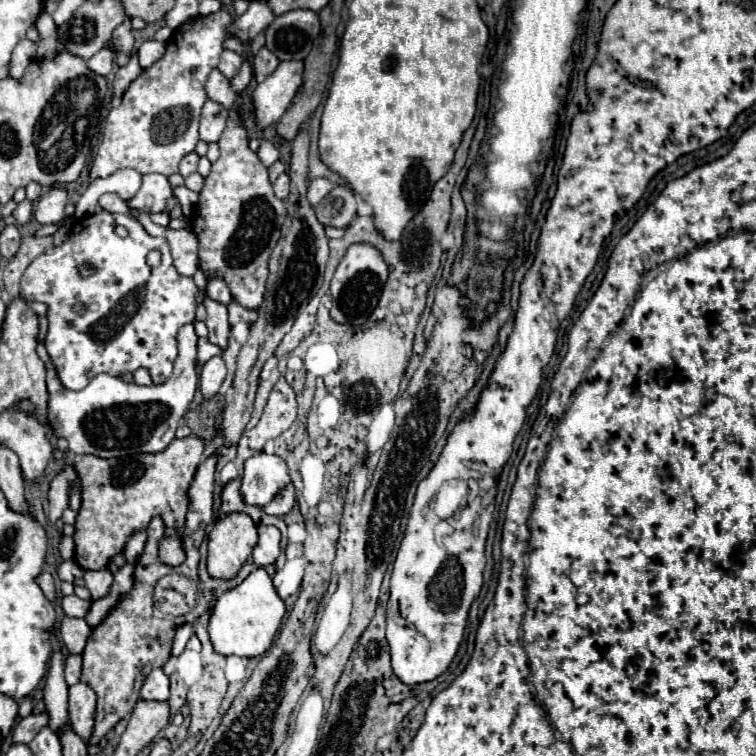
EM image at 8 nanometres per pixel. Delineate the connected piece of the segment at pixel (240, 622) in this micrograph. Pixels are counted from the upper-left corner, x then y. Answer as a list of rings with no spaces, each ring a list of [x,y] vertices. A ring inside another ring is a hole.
[[[264,568],[254,570],[240,586],[228,590],[218,598],[208,624],[214,650],[222,656],[236,654],[236,656],[252,658],[264,654],[272,644],[284,614],[286,614],[286,606],[278,596],[268,572]]]

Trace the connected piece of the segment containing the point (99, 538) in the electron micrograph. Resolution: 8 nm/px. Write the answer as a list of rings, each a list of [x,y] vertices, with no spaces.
[[[188,436],[188,438],[174,438],[170,442],[170,446],[162,452],[156,454],[138,454],[134,460],[120,460],[120,458],[98,458],[98,456],[78,456],[74,462],[74,470],[80,478],[82,484],[82,506],[80,512],[76,516],[74,522],[74,560],[78,562],[80,568],[84,570],[98,570],[98,568],[108,568],[110,558],[114,558],[116,554],[120,554],[124,550],[124,544],[128,542],[128,538],[138,532],[144,530],[148,526],[148,522],[152,520],[152,516],[160,514],[164,518],[166,526],[166,534],[160,541],[158,557],[164,564],[182,564],[184,560],[184,552],[182,552],[182,544],[180,544],[180,534],[178,528],[184,526],[186,520],[186,510],[188,510],[188,488],[194,480],[196,468],[202,462],[202,452],[204,452],[204,440],[198,436]]]

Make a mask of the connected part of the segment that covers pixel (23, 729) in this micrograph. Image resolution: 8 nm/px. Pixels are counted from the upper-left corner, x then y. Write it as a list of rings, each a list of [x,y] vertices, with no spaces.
[[[46,712],[44,714],[38,714],[38,716],[30,714],[30,716],[22,718],[16,724],[14,732],[12,732],[12,742],[14,744],[28,744],[46,724],[48,724],[48,714]]]

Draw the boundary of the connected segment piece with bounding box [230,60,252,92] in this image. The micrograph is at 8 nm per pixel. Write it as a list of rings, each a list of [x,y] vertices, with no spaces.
[[[244,60],[238,76],[236,76],[230,84],[232,84],[232,88],[234,88],[236,92],[242,92],[242,90],[250,84],[250,80],[252,80],[252,64],[250,64],[248,60]]]

